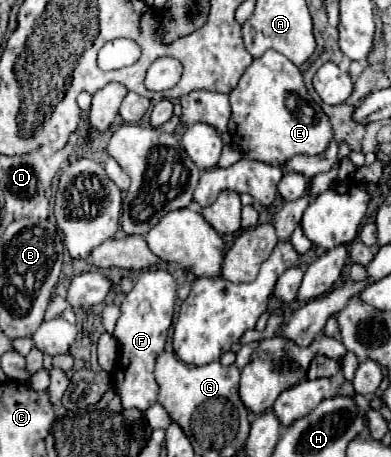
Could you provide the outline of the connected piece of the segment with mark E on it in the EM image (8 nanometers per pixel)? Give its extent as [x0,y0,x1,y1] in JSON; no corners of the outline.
[231,50,333,166]

